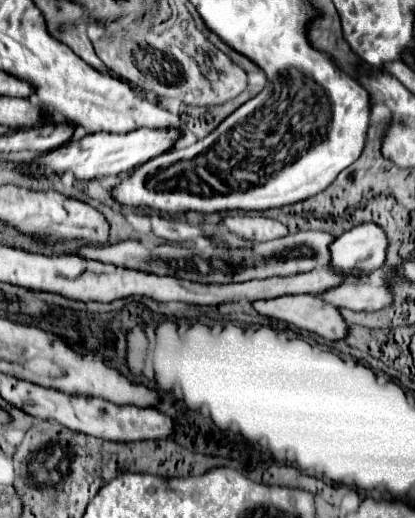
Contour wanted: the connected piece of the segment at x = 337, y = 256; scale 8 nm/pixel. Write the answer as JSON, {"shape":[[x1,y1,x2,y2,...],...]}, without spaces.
{"shape":[[376,223,356,225,332,243,332,267,340,267,340,271,360,269,370,275,384,265,386,247,388,237,382,227]]}

